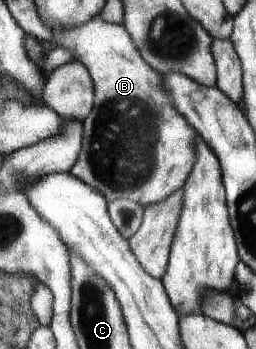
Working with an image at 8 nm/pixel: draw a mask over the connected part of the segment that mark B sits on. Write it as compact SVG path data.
M89 20L89 23L84 23L73 29L62 29L62 46L73 52L73 58L80 61L89 72L92 74L93 84L96 89L96 102L93 104L93 111L83 120L84 136L81 148L80 158L70 171L70 174L84 181L90 188L96 189L108 202L116 199L130 199L143 207L152 206L154 203L164 202L168 196L174 191L180 190L185 184L185 180L189 178L193 172L193 166L197 162L197 140L199 134L197 130L190 125L189 122L177 111L174 106L173 98L170 96L165 87L165 80L161 73L156 72L153 67L141 56L140 50L137 48L133 37L126 32L122 25L115 25L104 20Z

